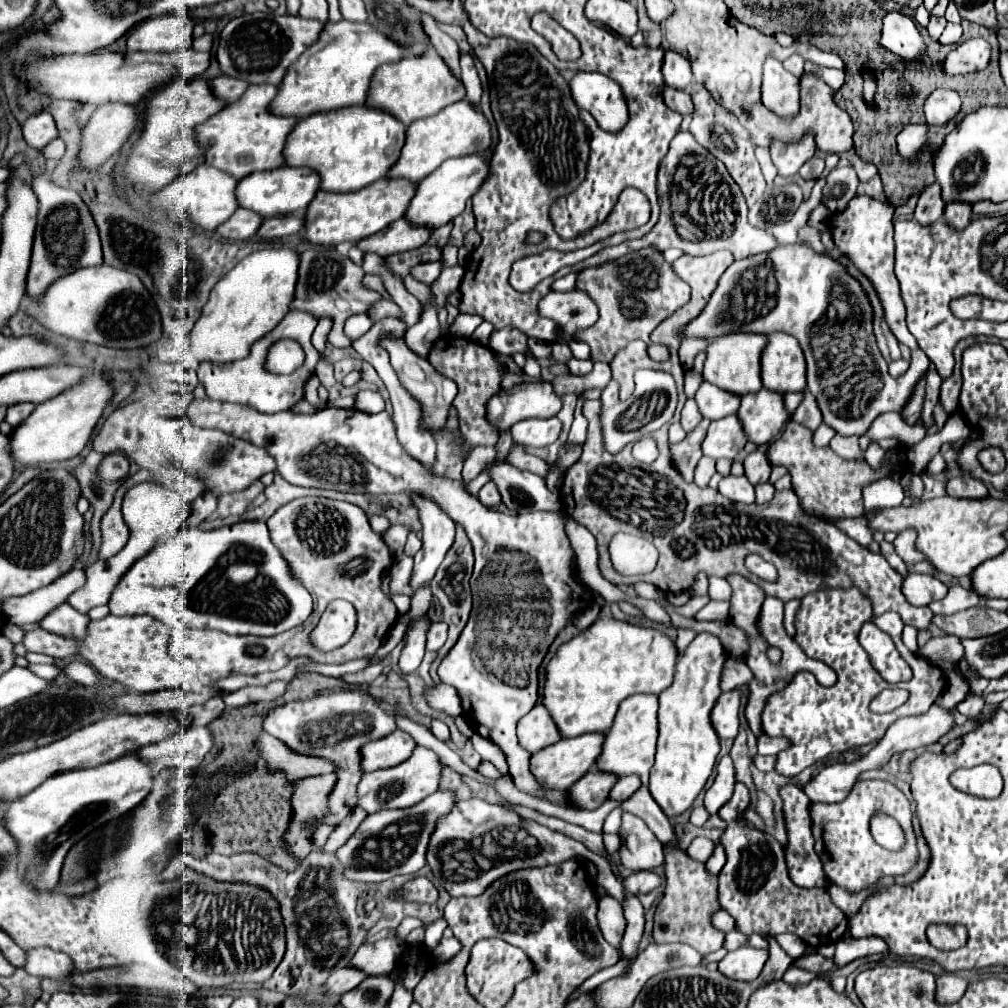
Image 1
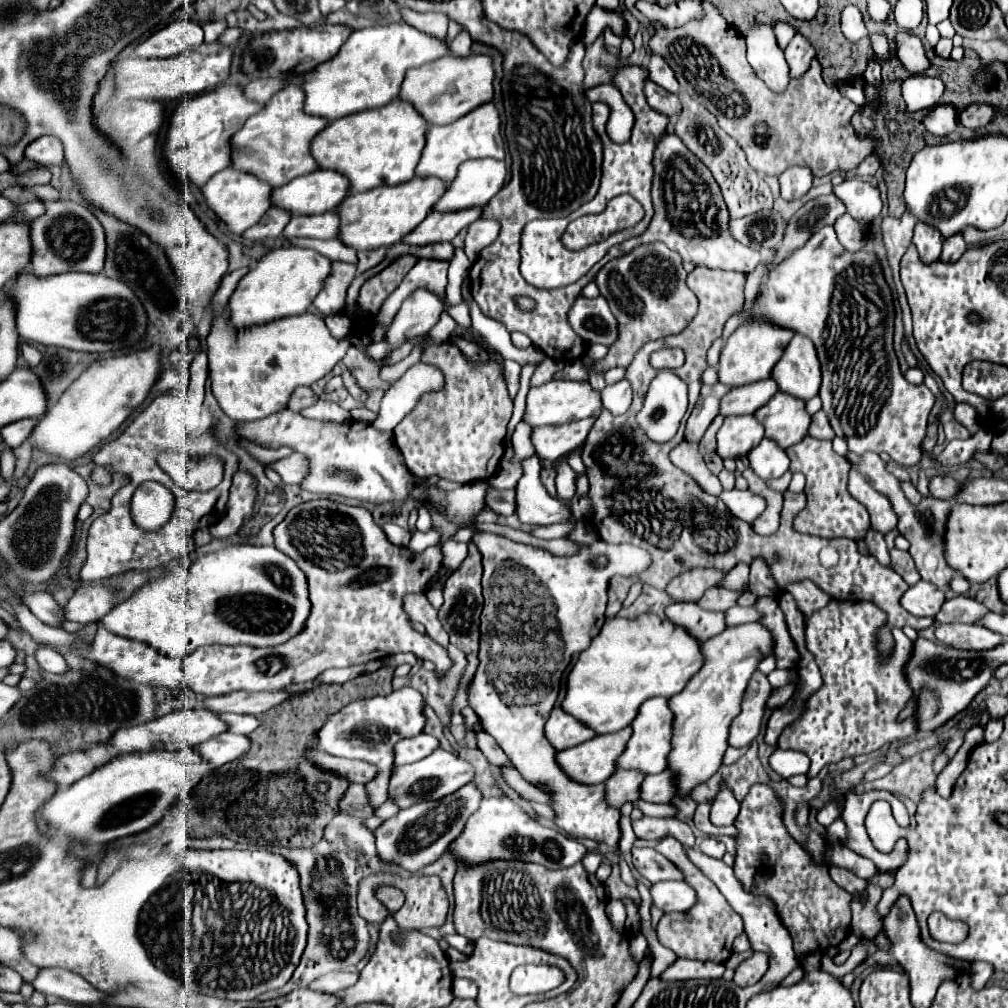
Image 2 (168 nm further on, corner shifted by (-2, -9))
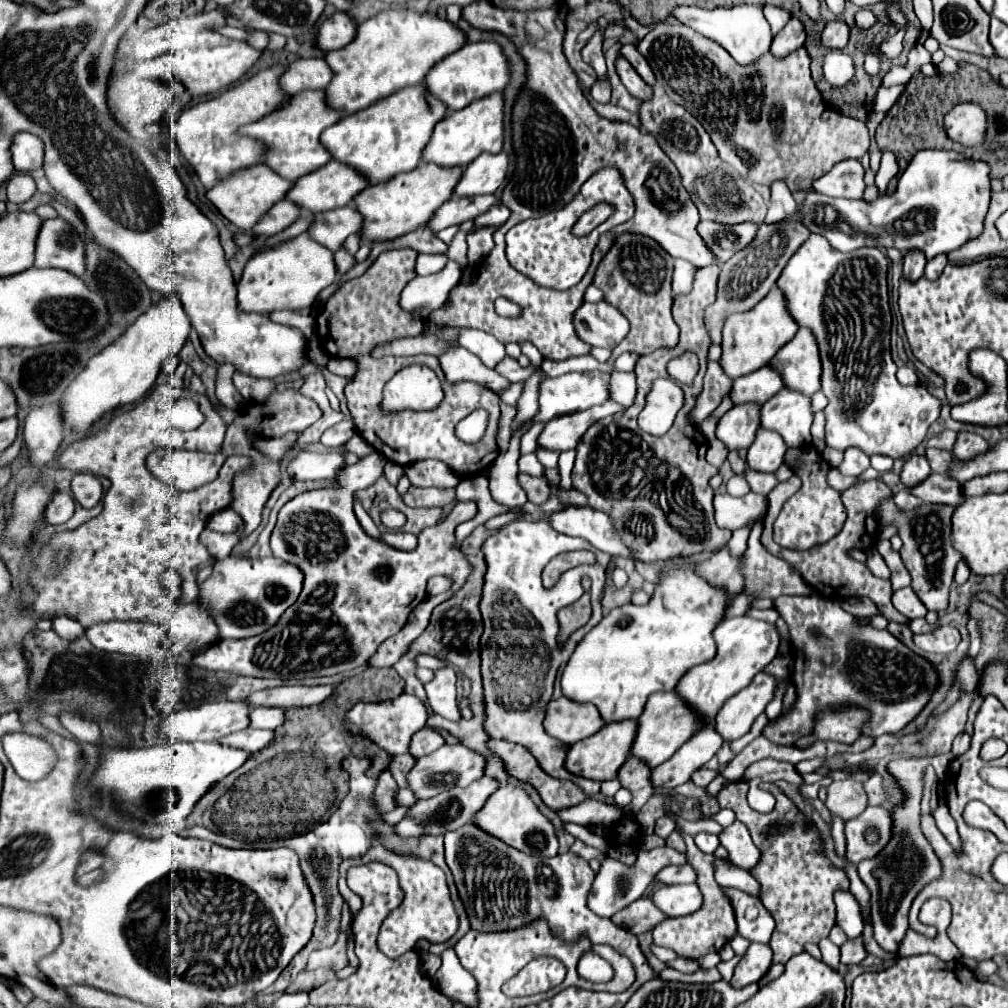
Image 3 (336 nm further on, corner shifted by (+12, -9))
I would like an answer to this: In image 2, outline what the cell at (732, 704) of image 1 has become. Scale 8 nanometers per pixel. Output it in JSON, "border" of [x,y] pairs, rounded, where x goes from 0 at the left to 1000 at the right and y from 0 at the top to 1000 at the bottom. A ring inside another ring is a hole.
{"border":[[[751,666],[739,686],[735,707],[727,713],[723,725],[723,739],[725,741],[741,741],[755,725],[755,715],[759,709],[759,697],[767,682],[763,680],[761,672]]]}

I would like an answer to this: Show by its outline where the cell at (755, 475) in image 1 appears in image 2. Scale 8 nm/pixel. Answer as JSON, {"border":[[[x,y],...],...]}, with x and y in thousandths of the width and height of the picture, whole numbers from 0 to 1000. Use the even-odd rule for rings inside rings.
{"border":[[[761,434],[743,449],[743,457],[745,465],[759,477],[765,473],[775,473],[785,459],[779,445]]]}

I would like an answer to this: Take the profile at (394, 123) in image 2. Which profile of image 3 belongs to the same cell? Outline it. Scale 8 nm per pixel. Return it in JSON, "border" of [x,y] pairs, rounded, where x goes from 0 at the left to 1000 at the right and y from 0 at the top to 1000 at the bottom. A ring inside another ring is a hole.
{"border":[[[420,84],[402,86],[364,108],[336,118],[330,126],[322,128],[318,142],[326,146],[330,158],[350,166],[366,184],[374,184],[386,180],[394,172],[410,170],[410,166],[416,164],[418,150],[424,144],[432,122],[441,116],[441,110],[441,104],[428,96]]]}

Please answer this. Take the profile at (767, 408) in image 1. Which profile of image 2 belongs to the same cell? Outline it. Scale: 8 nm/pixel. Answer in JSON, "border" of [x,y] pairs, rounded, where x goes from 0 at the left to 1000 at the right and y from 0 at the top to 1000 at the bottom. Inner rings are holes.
{"border":[[[775,388],[761,402],[749,408],[749,414],[759,424],[759,434],[769,436],[777,445],[799,436],[805,420],[799,398]]]}

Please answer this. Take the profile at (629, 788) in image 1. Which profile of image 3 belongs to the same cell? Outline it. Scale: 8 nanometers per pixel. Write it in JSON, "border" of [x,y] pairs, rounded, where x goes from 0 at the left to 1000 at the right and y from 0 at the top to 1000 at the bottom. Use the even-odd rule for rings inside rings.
{"border":[[[709,721],[691,725],[691,729],[688,729],[688,733],[684,733],[684,737],[680,737],[666,753],[646,765],[646,779],[670,783],[672,779],[684,775],[686,769],[713,745],[715,737],[717,733]]]}

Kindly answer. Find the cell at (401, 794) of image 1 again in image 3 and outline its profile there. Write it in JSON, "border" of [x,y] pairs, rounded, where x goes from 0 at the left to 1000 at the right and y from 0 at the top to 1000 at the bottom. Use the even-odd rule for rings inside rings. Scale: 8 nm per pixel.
{"border":[[[455,737],[439,739],[434,745],[430,745],[428,749],[422,749],[412,755],[408,765],[404,767],[404,779],[414,793],[426,793],[445,781],[463,781],[467,775],[471,775],[479,769],[479,759],[481,759],[481,753],[477,749],[473,749],[471,745],[467,745]]]}

